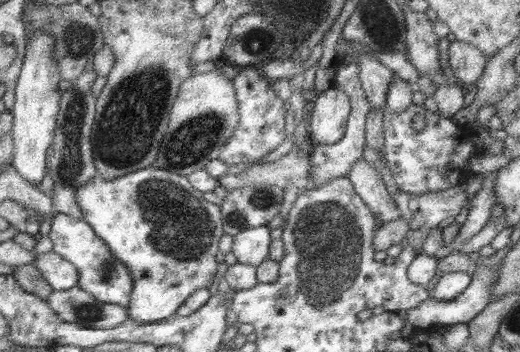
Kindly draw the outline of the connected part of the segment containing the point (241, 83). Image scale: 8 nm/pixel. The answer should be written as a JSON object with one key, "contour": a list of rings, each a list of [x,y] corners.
{"contour":[[[252,66],[238,72],[231,80],[237,100],[237,129],[225,142],[218,159],[226,165],[246,164],[259,161],[285,139],[284,102],[271,88],[271,82]]]}

